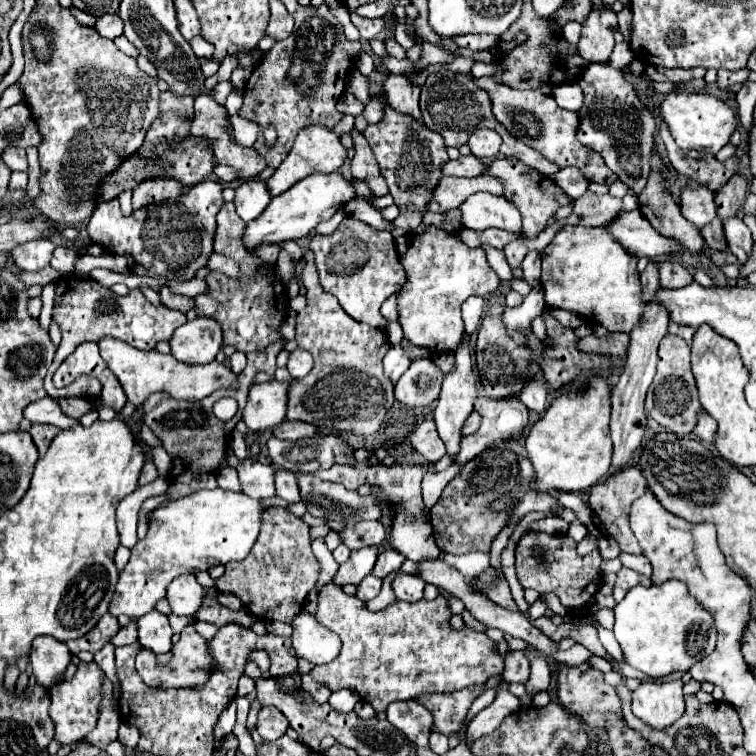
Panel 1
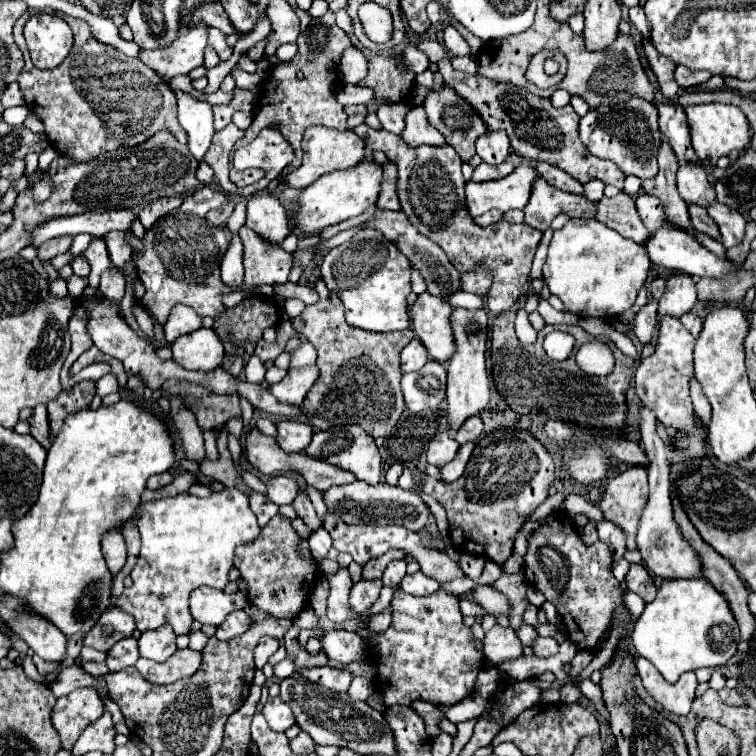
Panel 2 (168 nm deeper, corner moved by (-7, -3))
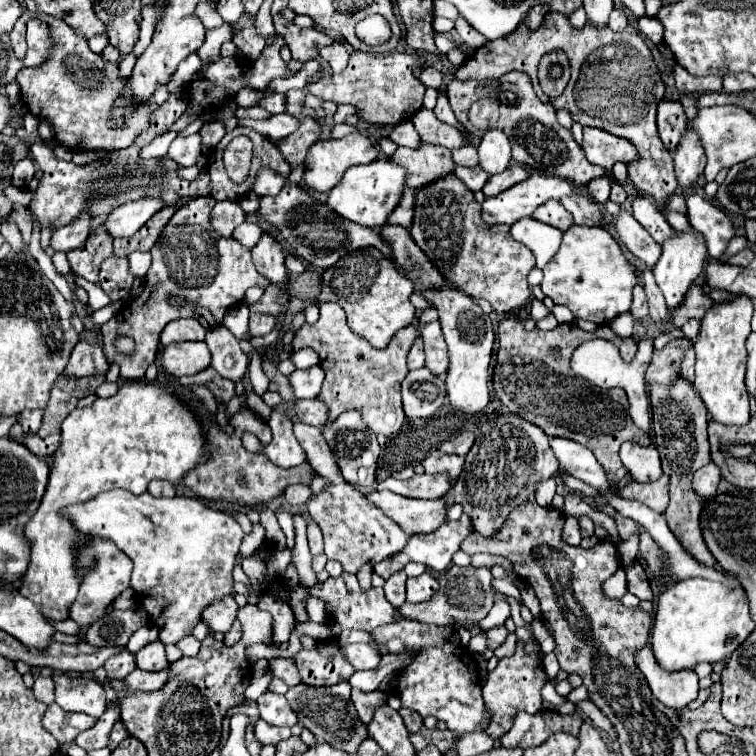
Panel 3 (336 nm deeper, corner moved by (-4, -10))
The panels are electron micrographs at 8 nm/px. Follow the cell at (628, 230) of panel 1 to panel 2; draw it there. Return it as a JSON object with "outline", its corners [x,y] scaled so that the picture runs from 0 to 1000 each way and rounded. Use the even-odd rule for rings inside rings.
{"outline":[[[878,300],[873,306],[865,306],[857,313],[857,319],[852,321],[852,329],[854,329],[857,343],[865,351],[881,353],[881,356],[889,356],[889,358],[899,358],[899,361],[910,361],[915,366],[958,366],[960,361],[971,358],[971,351],[963,343],[952,343],[952,340],[942,337],[934,327],[929,327],[907,306],[892,303],[892,300]]]}

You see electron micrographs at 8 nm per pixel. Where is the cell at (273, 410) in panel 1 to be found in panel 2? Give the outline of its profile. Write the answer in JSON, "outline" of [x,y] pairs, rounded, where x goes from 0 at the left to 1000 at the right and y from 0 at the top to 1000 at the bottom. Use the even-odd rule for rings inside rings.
{"outline":[[[418,483],[405,485],[405,488],[381,488],[381,496],[365,509],[354,509],[354,517],[370,533],[397,538],[405,520],[410,517],[410,512],[415,509],[418,501],[421,501],[421,485]]]}

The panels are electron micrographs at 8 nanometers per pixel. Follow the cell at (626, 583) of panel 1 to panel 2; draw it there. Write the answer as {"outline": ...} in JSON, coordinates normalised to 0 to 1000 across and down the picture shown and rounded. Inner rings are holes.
{"outline":[[[833,747],[833,755],[831,755],[825,771],[833,782],[844,784],[854,798],[868,790],[868,774],[865,774],[860,758],[849,747]]]}

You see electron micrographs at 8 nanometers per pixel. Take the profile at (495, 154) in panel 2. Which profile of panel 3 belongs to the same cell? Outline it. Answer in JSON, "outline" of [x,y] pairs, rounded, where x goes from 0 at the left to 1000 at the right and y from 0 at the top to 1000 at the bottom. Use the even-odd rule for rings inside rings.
{"outline":[[[647,172],[636,183],[634,190],[634,220],[647,228],[657,230],[665,228],[676,214],[676,190],[663,172]]]}

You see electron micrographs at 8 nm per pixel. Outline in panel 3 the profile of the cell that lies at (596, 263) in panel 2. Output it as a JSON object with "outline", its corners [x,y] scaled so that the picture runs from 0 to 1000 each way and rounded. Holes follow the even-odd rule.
{"outline":[[[758,296],[747,310],[739,333],[731,339],[731,344],[718,354],[718,373],[716,384],[721,392],[731,394],[734,402],[750,405],[761,421],[782,423],[787,429],[806,429],[819,415],[829,413],[835,405],[835,384],[845,373],[843,354],[829,344],[821,325],[813,320],[813,315],[806,310],[806,304],[798,302],[779,302],[779,299],[763,299]]]}

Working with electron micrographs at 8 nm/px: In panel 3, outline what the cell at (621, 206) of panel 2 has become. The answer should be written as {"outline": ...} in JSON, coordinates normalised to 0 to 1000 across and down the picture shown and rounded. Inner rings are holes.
{"outline":[[[827,278],[819,280],[819,286],[811,288],[811,299],[819,310],[821,323],[829,325],[829,331],[845,341],[853,352],[864,354],[874,339],[874,323],[869,323],[853,302],[845,299],[845,294]]]}

